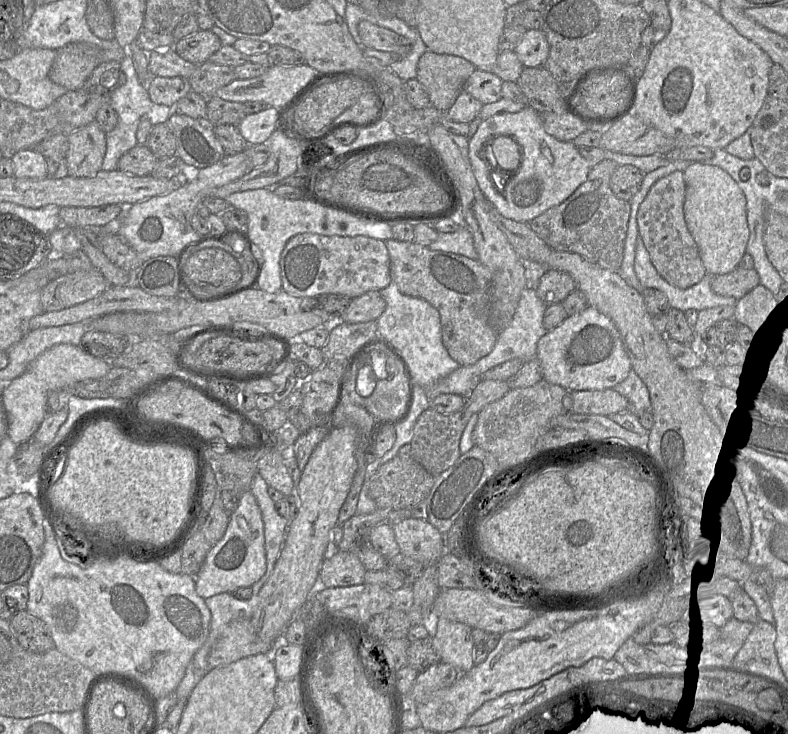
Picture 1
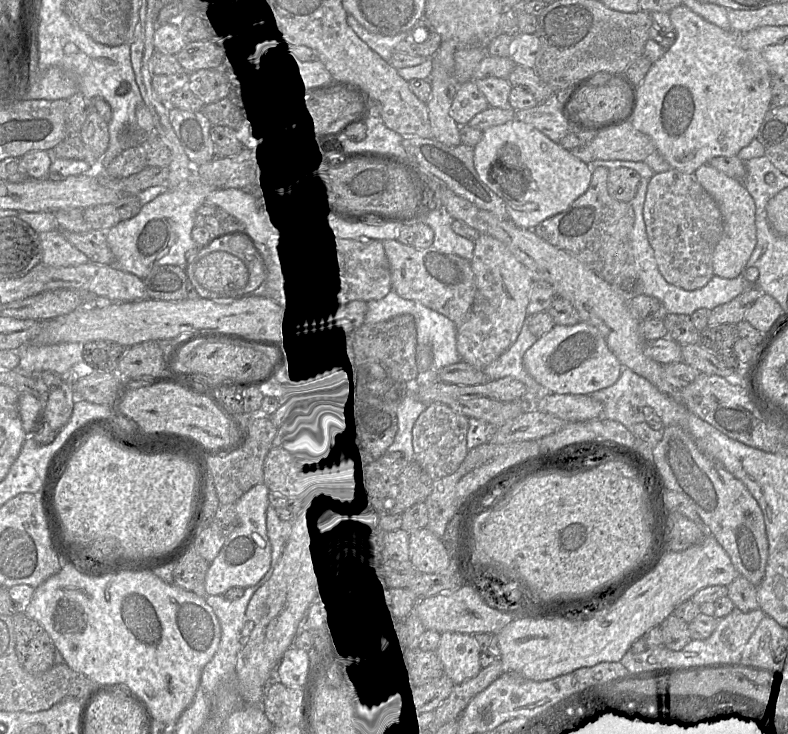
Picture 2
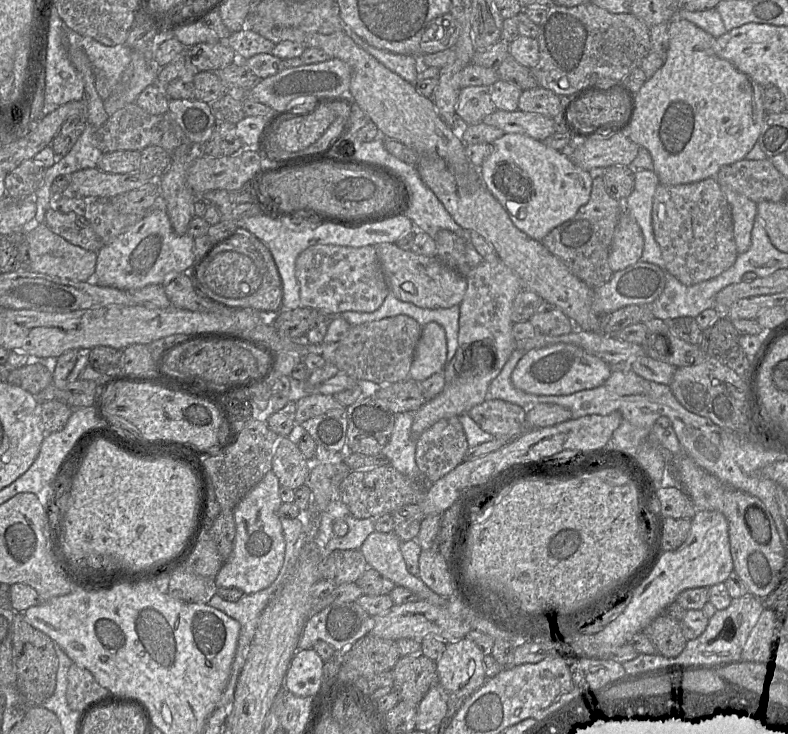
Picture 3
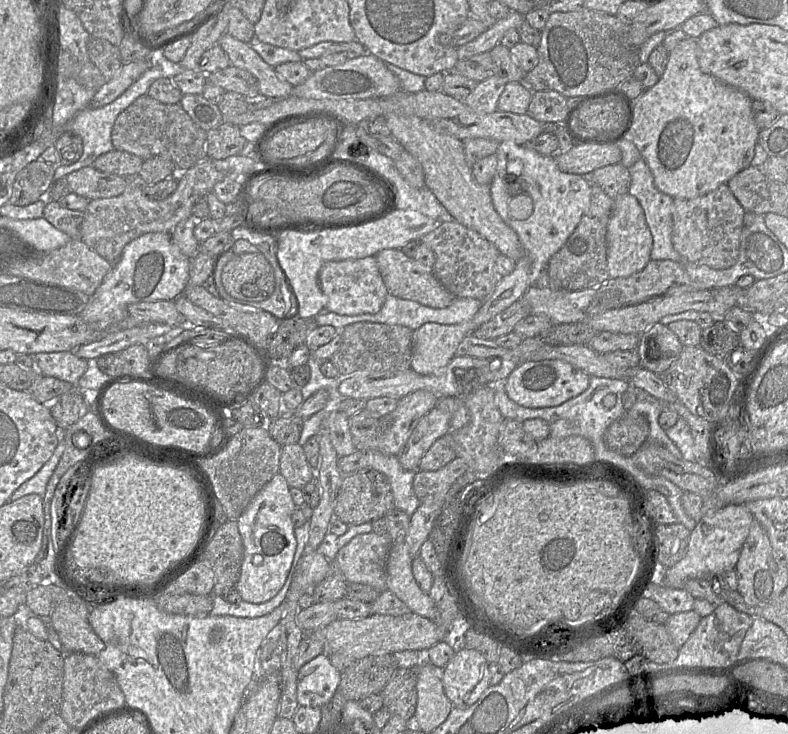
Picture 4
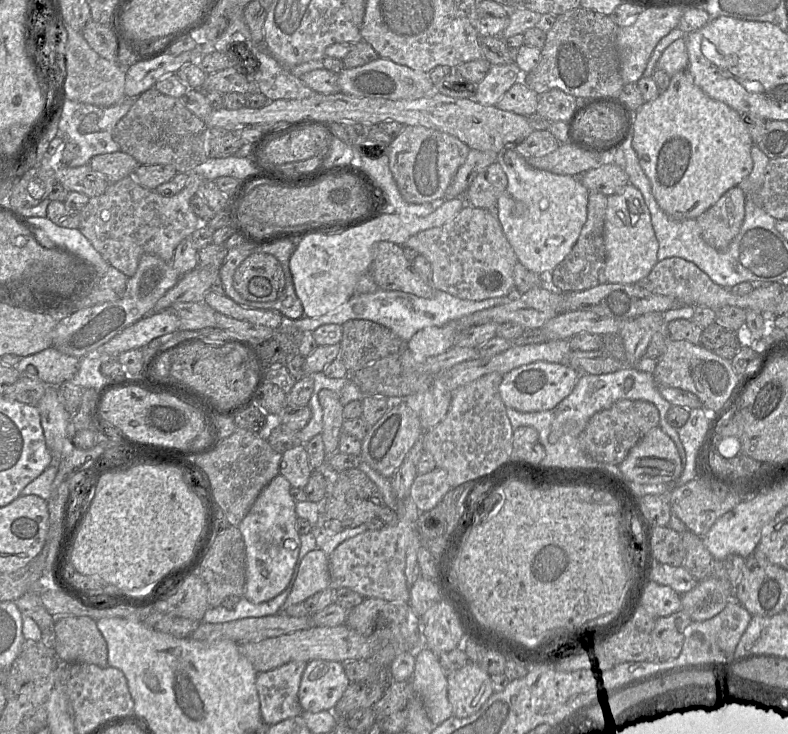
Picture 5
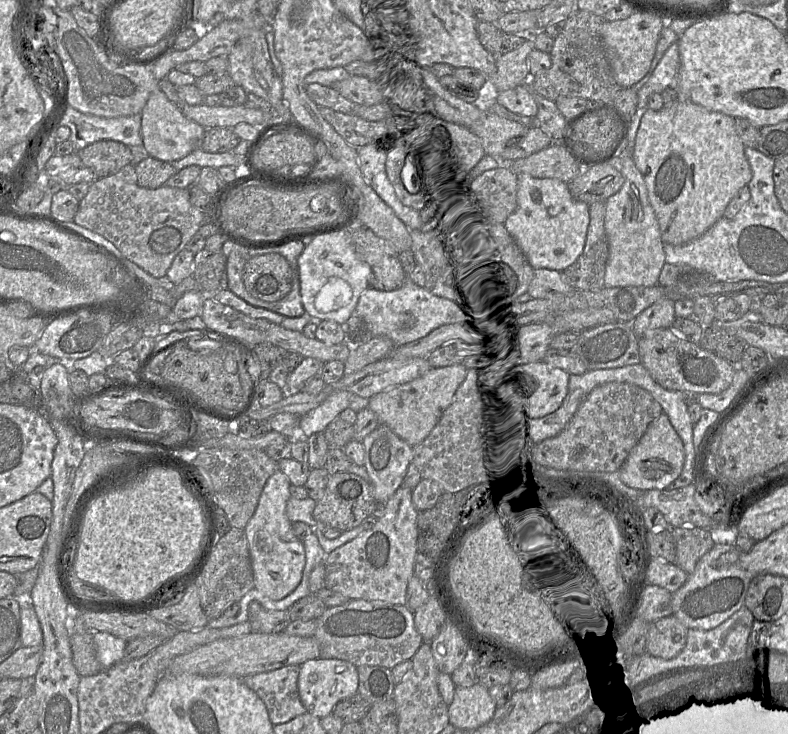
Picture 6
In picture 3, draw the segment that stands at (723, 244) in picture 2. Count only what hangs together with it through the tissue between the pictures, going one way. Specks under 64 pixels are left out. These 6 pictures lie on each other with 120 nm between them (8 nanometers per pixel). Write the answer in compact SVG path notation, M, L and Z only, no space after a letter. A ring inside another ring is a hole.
M721 186L721 188L731 207L734 238L738 253L741 254L751 246L751 233L758 215L758 203L727 186Z

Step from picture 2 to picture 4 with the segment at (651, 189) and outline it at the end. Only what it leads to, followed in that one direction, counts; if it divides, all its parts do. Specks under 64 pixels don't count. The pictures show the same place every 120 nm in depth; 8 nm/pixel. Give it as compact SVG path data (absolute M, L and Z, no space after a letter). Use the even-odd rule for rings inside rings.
M727 184L692 199L674 199L672 244L686 261L712 269L727 269L739 256L740 237L746 210Z

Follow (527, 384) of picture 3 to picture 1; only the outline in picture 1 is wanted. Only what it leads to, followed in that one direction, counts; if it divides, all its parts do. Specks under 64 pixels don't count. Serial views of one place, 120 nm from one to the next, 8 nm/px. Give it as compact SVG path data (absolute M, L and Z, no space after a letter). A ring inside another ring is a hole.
M592 306L567 317L559 326L542 336L537 344L536 358L540 362L543 379L551 384L559 385L567 391L614 389L617 384L628 377L632 369L630 357L617 327L610 318Z

